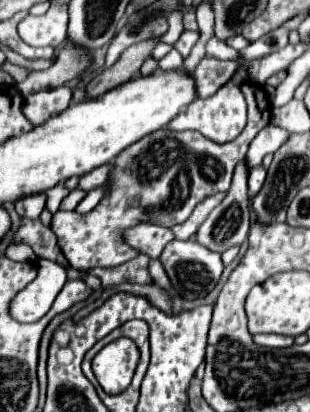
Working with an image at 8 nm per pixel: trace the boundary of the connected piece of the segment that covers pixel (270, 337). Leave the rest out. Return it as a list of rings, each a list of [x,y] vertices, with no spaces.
[[[256,334],[254,342],[266,348],[288,348],[294,344],[294,338],[282,336],[282,334]]]

